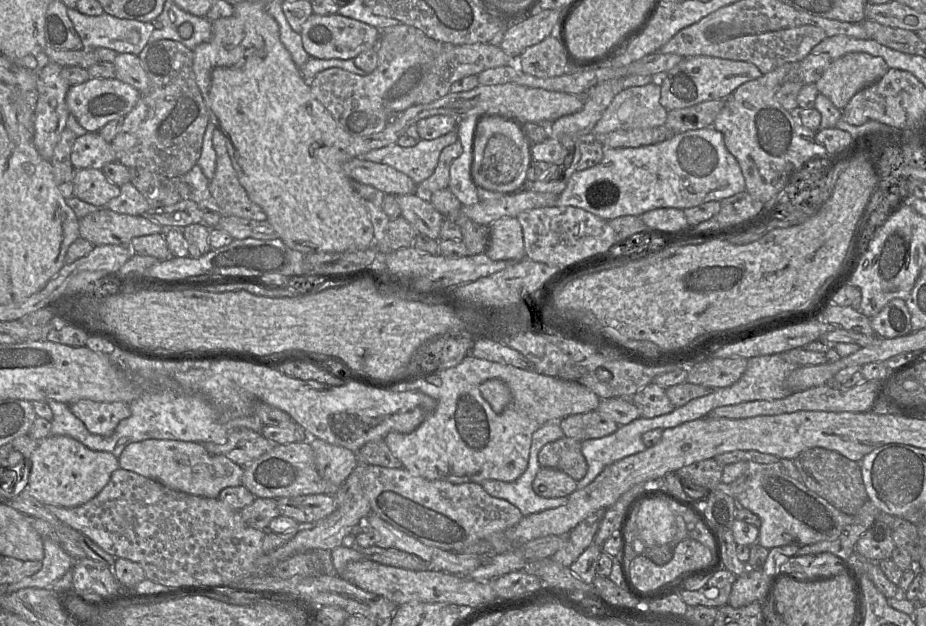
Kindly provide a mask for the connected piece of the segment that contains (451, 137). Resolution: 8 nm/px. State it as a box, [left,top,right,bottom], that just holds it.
[363,126,458,185]

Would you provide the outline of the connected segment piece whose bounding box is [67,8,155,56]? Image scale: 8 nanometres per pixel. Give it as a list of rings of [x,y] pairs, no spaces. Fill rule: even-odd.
[[[68,8],[67,13],[84,50],[109,48],[118,54],[130,53],[138,56],[149,43],[155,29],[151,22],[117,18],[105,12],[99,16],[90,16],[82,14],[76,8]],[[133,29],[140,33],[137,44],[128,42],[128,35]]]

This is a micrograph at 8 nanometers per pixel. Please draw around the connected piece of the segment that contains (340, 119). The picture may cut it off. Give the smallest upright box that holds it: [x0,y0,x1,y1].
[307,26,443,136]

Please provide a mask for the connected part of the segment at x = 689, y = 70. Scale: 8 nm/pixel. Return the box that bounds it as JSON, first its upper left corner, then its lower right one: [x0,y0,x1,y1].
[659,56,762,111]

